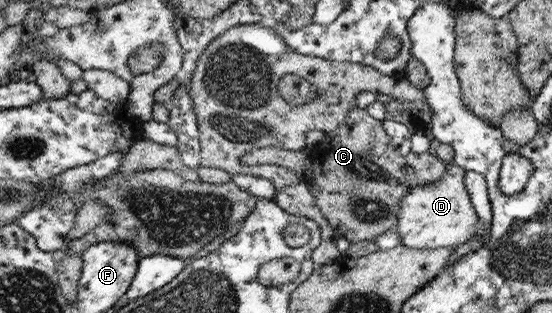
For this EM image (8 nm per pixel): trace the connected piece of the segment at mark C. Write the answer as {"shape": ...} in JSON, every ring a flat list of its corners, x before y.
{"shape":[[353,106,338,129,327,132,325,139,316,148,318,152,321,150,321,156,313,162,311,170,313,182,318,187,318,192,315,193,316,205,334,228,336,236,346,237,351,243,374,241,385,231,396,227,405,195,414,187,438,181,447,170,444,160,428,152,411,152,405,156,398,153,392,138,385,132,383,121,370,117,366,110,357,106]]}

